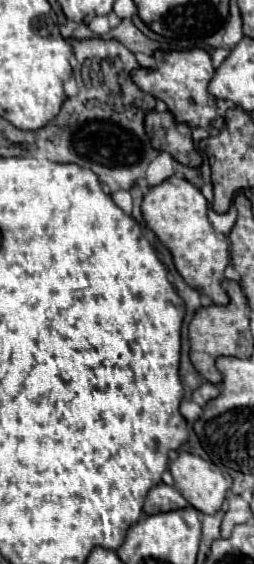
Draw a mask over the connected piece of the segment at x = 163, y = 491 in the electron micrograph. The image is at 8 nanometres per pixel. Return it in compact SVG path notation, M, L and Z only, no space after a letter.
M161 482L149 490L143 510L145 510L145 514L161 514L161 512L187 508L187 506L189 506L189 502L173 486L167 486Z

